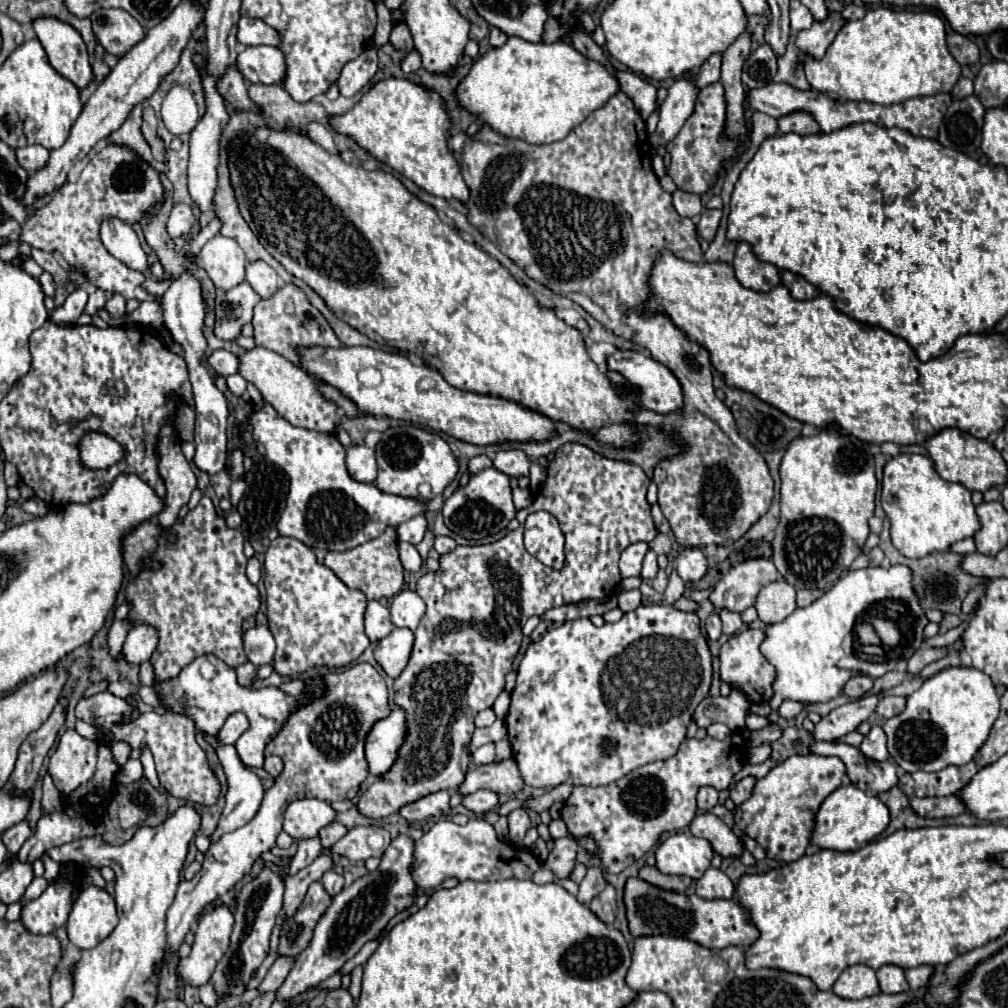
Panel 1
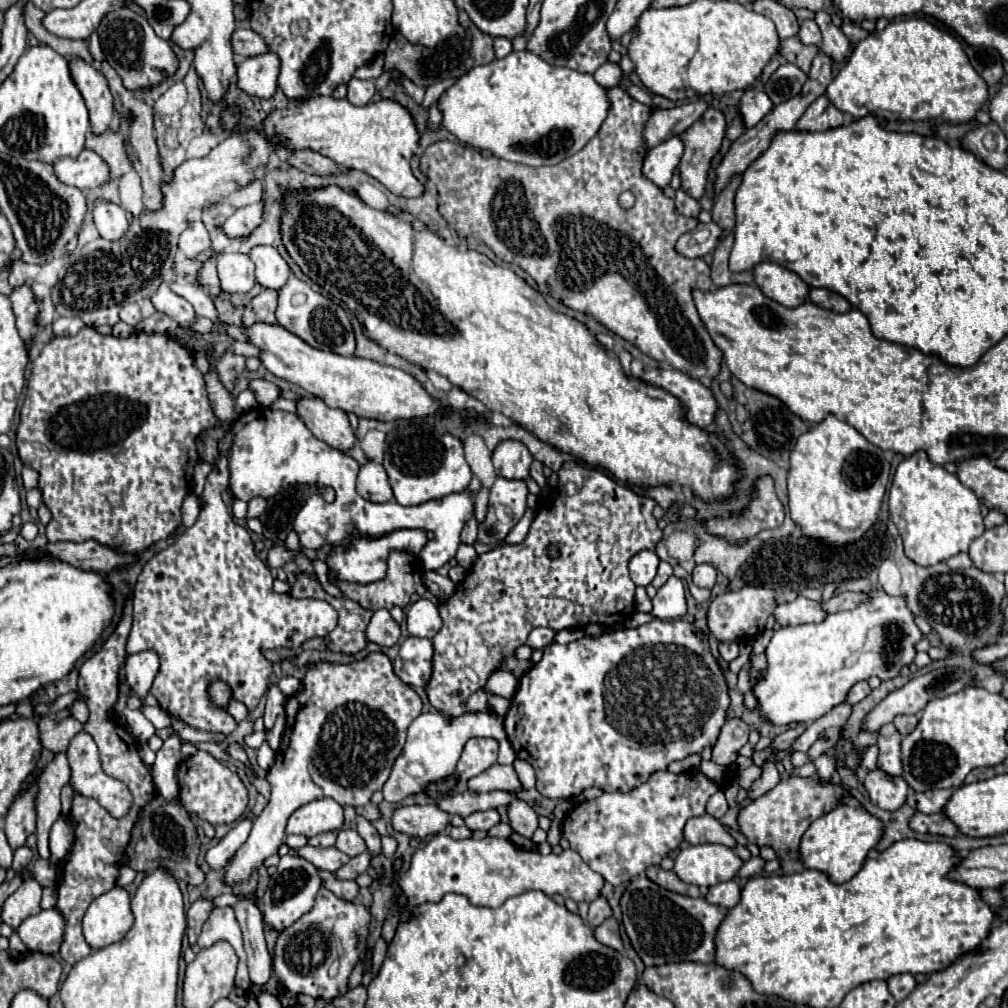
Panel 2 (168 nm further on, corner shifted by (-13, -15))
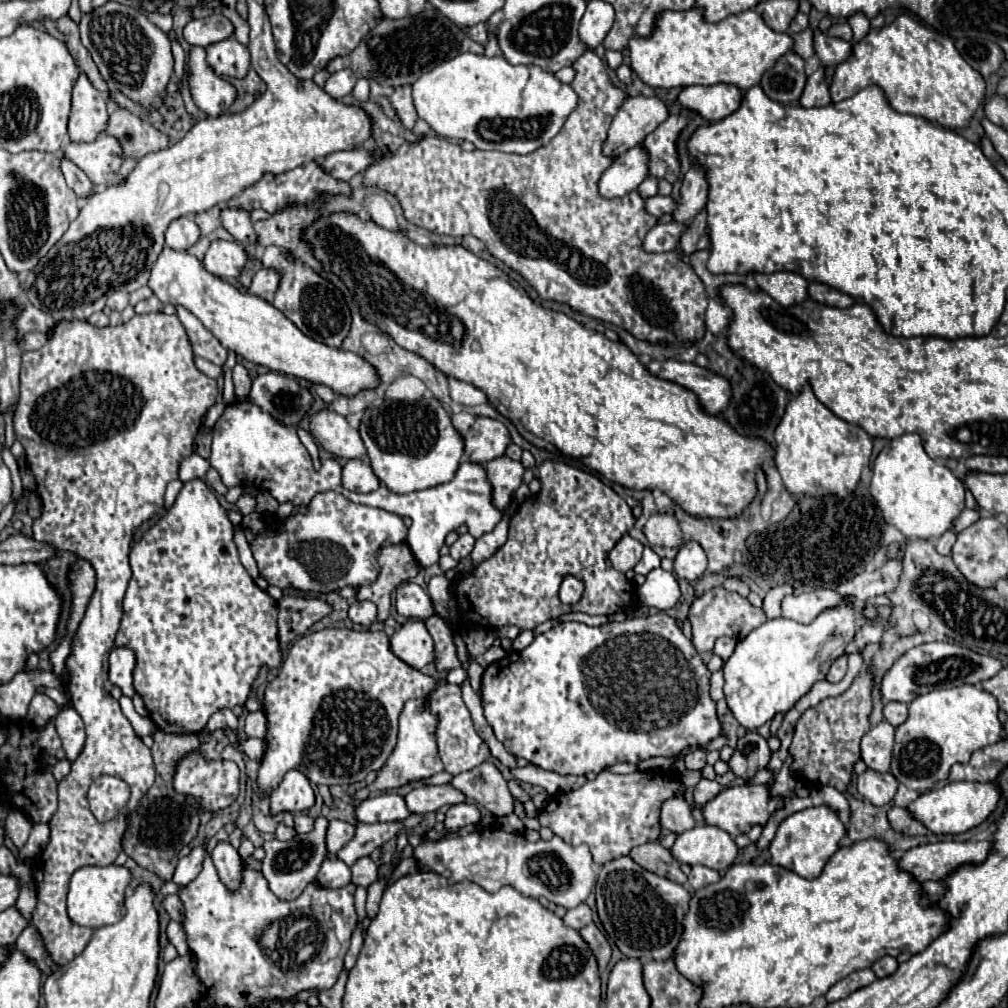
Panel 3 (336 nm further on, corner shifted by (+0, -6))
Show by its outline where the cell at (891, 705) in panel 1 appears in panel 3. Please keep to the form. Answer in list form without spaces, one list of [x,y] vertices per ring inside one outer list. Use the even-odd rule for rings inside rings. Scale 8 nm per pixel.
[[[888,702],[884,706],[884,720],[888,720],[892,726],[900,726],[908,716],[908,706],[902,702]]]

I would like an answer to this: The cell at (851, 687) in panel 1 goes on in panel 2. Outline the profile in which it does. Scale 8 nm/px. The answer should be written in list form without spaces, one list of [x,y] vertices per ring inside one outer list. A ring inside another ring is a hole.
[[[867,681],[863,683],[855,683],[855,687],[851,687],[851,691],[847,693],[847,703],[857,705],[861,699],[865,699],[871,693],[871,687],[867,685]]]

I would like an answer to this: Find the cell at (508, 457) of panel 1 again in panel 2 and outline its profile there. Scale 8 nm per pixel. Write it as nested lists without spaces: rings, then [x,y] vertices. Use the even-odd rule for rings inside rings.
[[[507,439],[507,441],[501,441],[495,447],[495,451],[491,455],[491,461],[493,461],[495,473],[499,477],[527,479],[529,477],[529,465],[531,465],[533,457],[521,441]]]

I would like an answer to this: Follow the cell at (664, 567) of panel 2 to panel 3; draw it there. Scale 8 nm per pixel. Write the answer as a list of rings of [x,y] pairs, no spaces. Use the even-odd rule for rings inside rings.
[[[646,546],[646,548],[644,548],[644,556],[642,556],[640,562],[634,566],[634,572],[646,576],[650,570],[654,570],[654,568],[658,568],[658,566],[660,566],[660,556],[658,556],[650,546]]]

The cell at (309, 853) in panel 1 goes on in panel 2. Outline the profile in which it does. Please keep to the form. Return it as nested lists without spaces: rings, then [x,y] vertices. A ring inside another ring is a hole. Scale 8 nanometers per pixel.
[[[327,831],[327,833],[323,833],[323,835],[315,835],[315,837],[311,837],[309,839],[309,845],[313,845],[313,847],[333,847],[335,845],[335,833],[333,831]]]

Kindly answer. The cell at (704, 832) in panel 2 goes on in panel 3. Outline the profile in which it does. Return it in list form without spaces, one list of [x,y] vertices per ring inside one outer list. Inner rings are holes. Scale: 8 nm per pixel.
[[[670,798],[670,802],[662,804],[660,824],[662,824],[662,828],[666,828],[674,834],[682,834],[682,832],[694,828],[690,804],[686,804],[684,798]]]

